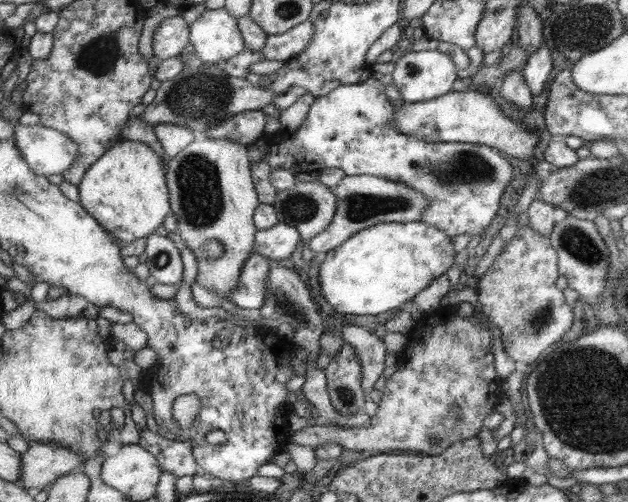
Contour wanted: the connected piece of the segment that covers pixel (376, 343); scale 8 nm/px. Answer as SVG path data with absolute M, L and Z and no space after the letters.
M338 321L340 335L346 344L350 344L356 350L362 366L362 389L367 397L373 390L374 383L383 374L384 359L386 359L386 347L383 340L375 333L371 333L364 326L341 323Z

